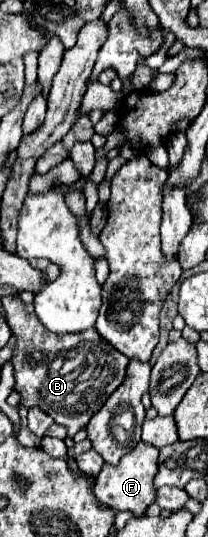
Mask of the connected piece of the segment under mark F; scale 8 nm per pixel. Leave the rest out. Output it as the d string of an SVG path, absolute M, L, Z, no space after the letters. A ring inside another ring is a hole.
M139 442L129 454L125 454L119 462L119 466L103 466L103 470L97 476L95 482L95 496L99 502L113 510L127 510L135 516L143 516L147 508L157 498L157 488L153 486L153 478L157 474L157 448L147 446L145 442Z

